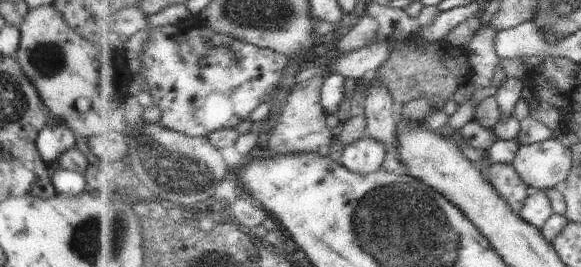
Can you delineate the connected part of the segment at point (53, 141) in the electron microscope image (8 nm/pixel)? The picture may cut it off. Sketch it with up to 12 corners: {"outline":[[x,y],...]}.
{"outline":[[48,123],[36,147],[50,167],[62,153],[83,146],[66,125]]}

